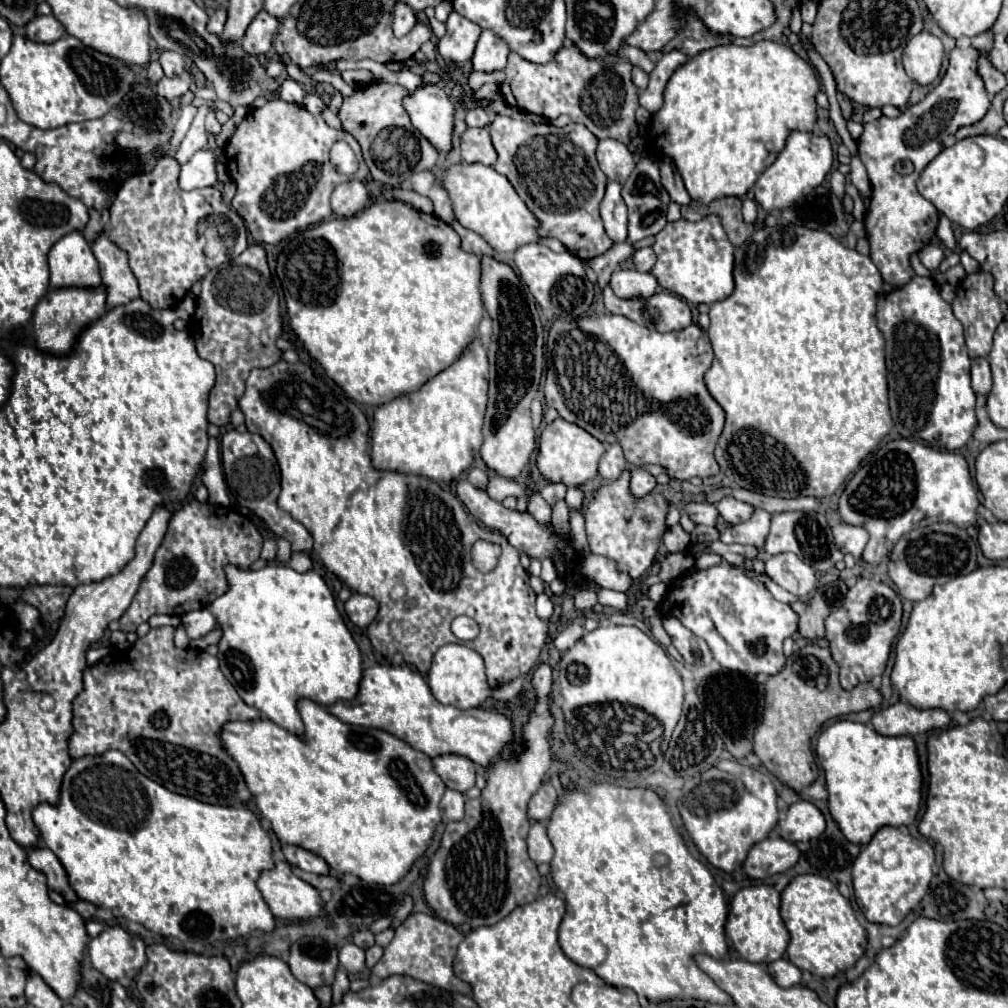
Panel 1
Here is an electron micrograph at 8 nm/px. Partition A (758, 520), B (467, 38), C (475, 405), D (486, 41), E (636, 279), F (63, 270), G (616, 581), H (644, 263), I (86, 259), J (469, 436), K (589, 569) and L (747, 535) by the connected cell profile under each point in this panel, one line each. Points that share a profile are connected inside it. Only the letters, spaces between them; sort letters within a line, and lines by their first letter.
A L
B
C J
D
E
F I
G K
H

